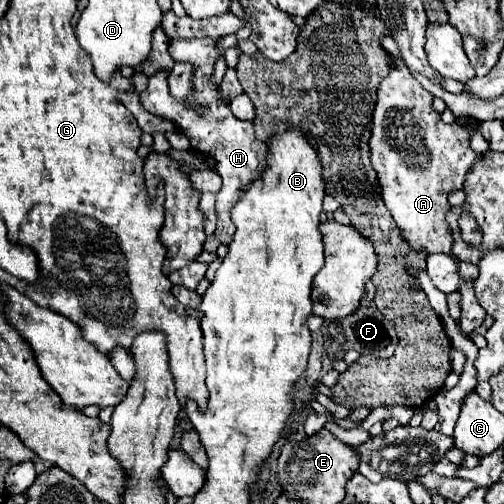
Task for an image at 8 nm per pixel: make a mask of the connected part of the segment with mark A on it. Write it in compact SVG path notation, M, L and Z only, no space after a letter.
M389 58L391 72L381 80L377 92L377 106L373 114L373 130L371 130L371 162L377 172L381 184L381 196L391 216L399 224L405 240L415 250L425 252L447 252L451 254L451 232L445 224L445 212L449 208L447 194L451 190L461 190L465 182L465 174L477 154L469 146L469 134L459 124L445 124L441 116L433 110L433 96L411 76L409 68L401 58Z

